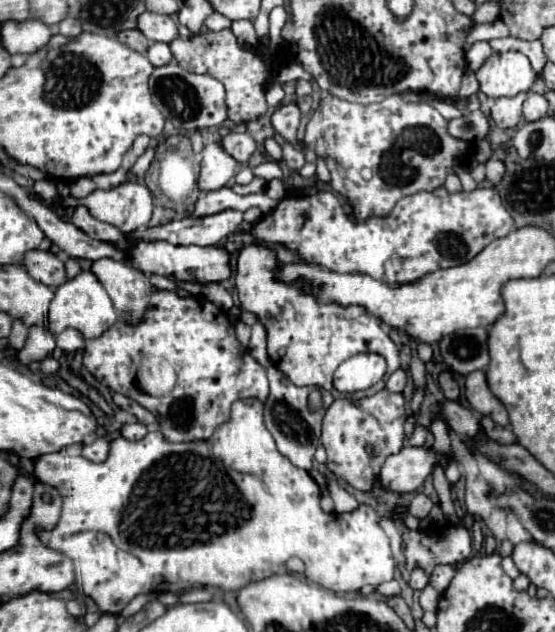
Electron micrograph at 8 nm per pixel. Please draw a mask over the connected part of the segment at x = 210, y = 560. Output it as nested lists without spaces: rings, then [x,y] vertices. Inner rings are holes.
[[[259,399],[235,401],[229,421],[219,425],[213,437],[201,443],[171,443],[161,431],[153,431],[139,441],[125,437],[113,439],[109,457],[103,463],[85,459],[81,451],[82,445],[75,444],[37,459],[39,469],[35,463],[33,475],[41,483],[55,487],[63,497],[57,525],[49,531],[37,531],[37,537],[45,547],[69,555],[83,593],[91,597],[103,613],[121,613],[123,607],[141,593],[181,593],[193,585],[237,591],[251,581],[285,571],[285,563],[291,557],[299,557],[305,563],[307,579],[335,593],[359,593],[367,583],[379,585],[395,577],[389,537],[379,527],[377,513],[363,503],[349,513],[325,513],[319,505],[321,489],[315,479],[277,451],[263,423],[263,403]],[[83,531],[109,535],[111,543],[129,555],[75,555],[91,553],[87,545],[79,545],[77,537]]]

